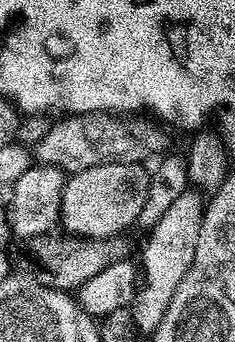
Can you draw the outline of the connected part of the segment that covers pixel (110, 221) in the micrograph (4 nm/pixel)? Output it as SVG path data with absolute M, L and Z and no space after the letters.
M122 161L95 165L81 173L71 174L65 180L60 203L58 221L63 232L90 240L120 237L123 229L132 229L137 224L143 200L146 199L148 180L140 167Z

